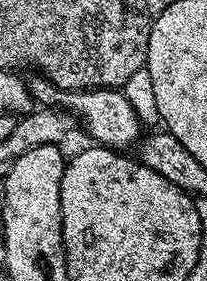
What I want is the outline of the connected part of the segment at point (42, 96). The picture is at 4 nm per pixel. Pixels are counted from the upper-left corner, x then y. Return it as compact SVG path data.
M42 75L32 76L29 81L32 98L43 107L62 107L70 111L78 120L83 120L87 133L92 137L96 146L116 151L127 149L140 140L141 122L137 119L137 111L125 99L125 95L119 89L80 89L78 91L64 91L58 89L53 82L48 81Z

